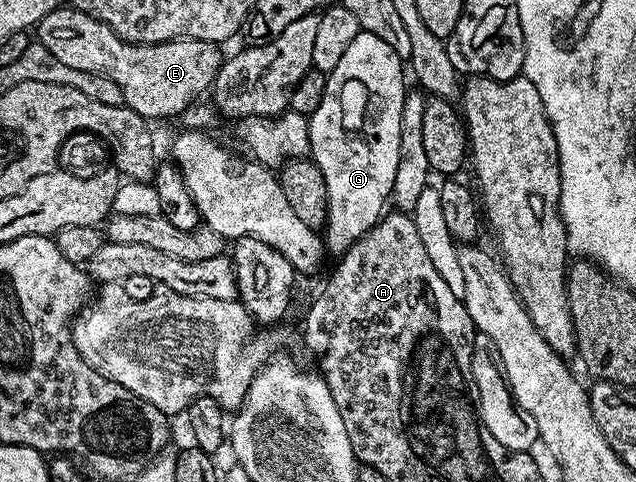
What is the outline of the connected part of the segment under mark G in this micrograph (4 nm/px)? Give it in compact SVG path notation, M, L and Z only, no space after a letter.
M364 31L343 51L343 59L328 74L323 85L321 101L309 117L309 147L312 160L325 180L327 209L333 212L333 225L323 225L329 230L325 245L347 243L348 237L359 233L364 236L382 216L385 200L390 200L395 183L395 171L401 154L401 116L407 96L405 73L401 70L402 58L383 39Z

